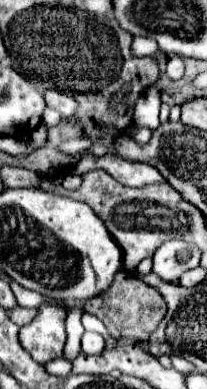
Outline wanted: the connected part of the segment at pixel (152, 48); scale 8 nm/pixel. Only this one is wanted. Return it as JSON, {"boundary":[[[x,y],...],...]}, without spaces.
{"boundary":[[[133,37],[131,51],[135,57],[154,56],[158,51],[158,45],[153,38]]]}

